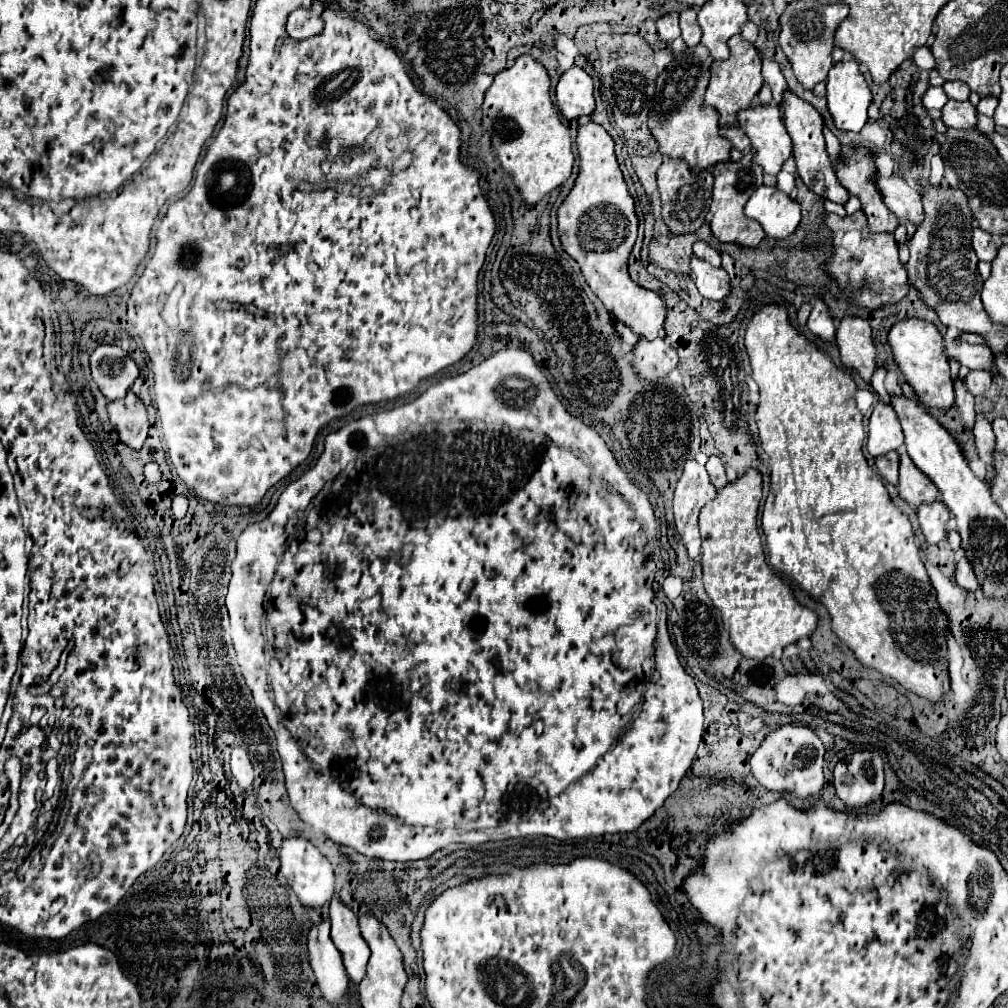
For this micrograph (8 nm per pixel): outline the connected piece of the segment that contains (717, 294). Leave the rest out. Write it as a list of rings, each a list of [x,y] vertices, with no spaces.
[[[697,256],[691,258],[691,278],[709,300],[725,300],[731,294],[731,278],[723,268],[711,268]]]

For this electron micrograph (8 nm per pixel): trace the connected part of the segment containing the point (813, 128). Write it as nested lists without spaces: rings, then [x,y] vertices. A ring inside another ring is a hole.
[[[789,88],[783,92],[783,102],[779,104],[779,110],[783,114],[783,124],[785,124],[791,140],[793,140],[793,158],[795,158],[795,164],[797,164],[797,174],[801,176],[805,186],[811,188],[821,198],[843,204],[849,198],[849,194],[839,184],[833,164],[827,164],[829,154],[825,150],[825,140],[823,140],[823,132],[821,132],[821,126],[823,126],[821,114],[809,102],[795,96]]]

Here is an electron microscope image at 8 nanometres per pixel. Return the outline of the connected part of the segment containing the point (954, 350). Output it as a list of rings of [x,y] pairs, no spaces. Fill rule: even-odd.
[[[951,340],[945,342],[945,354],[949,360],[957,360],[961,366],[967,366],[969,370],[989,370],[993,352],[989,346],[981,344],[969,344],[963,340]]]

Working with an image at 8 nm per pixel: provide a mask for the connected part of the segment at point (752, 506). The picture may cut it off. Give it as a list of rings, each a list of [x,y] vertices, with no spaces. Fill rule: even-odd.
[[[749,468],[741,478],[717,492],[711,504],[699,514],[702,540],[702,580],[707,596],[721,612],[731,644],[745,658],[767,658],[777,648],[811,638],[817,628],[817,614],[803,608],[787,582],[765,562],[757,532],[757,508],[761,502],[761,474]]]

